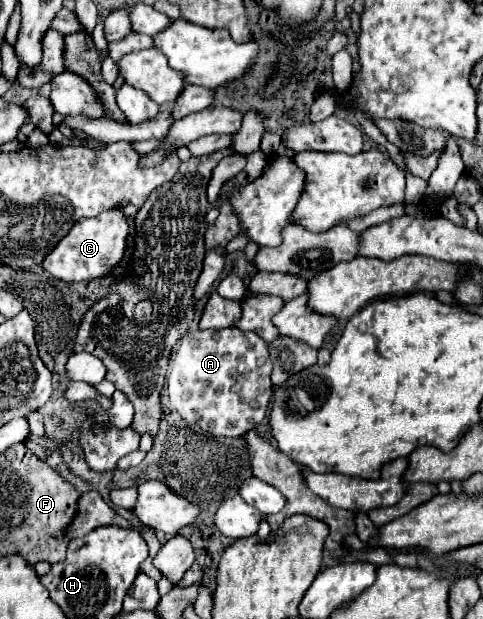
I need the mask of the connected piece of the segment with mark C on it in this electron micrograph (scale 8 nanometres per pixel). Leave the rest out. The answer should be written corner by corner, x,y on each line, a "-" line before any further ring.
110,209
100,213
100,217
92,219
80,219
76,225
68,231
64,241
48,253
44,259
44,269
48,269
50,275
74,283
74,281
88,281
98,275
108,273
114,269
120,259
124,257
124,247
126,247
126,235
128,235
128,223
126,217
120,213
120,209

